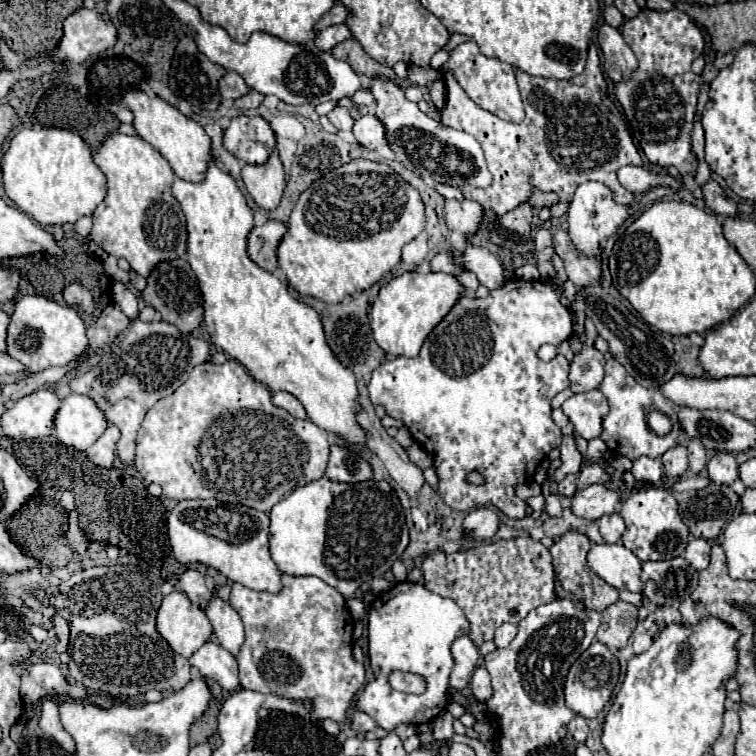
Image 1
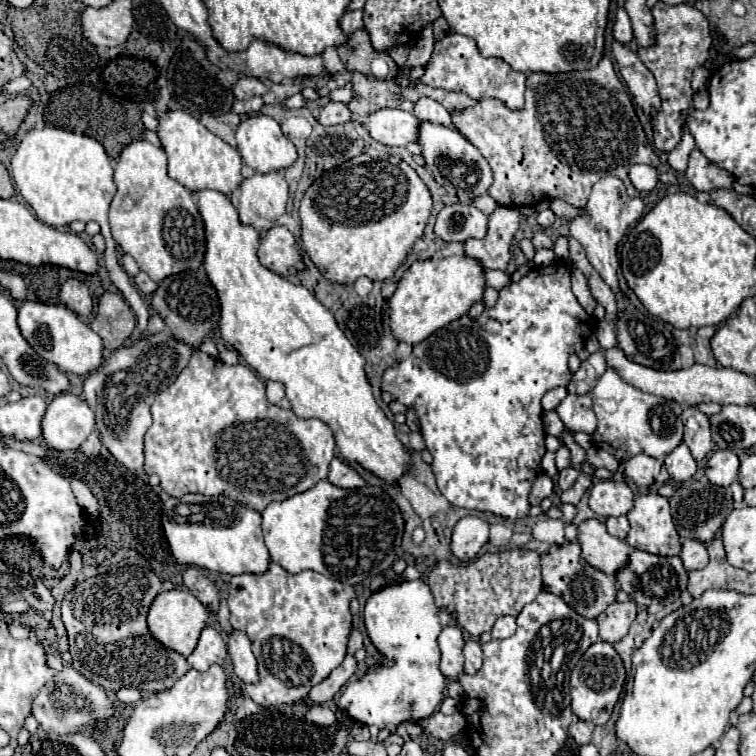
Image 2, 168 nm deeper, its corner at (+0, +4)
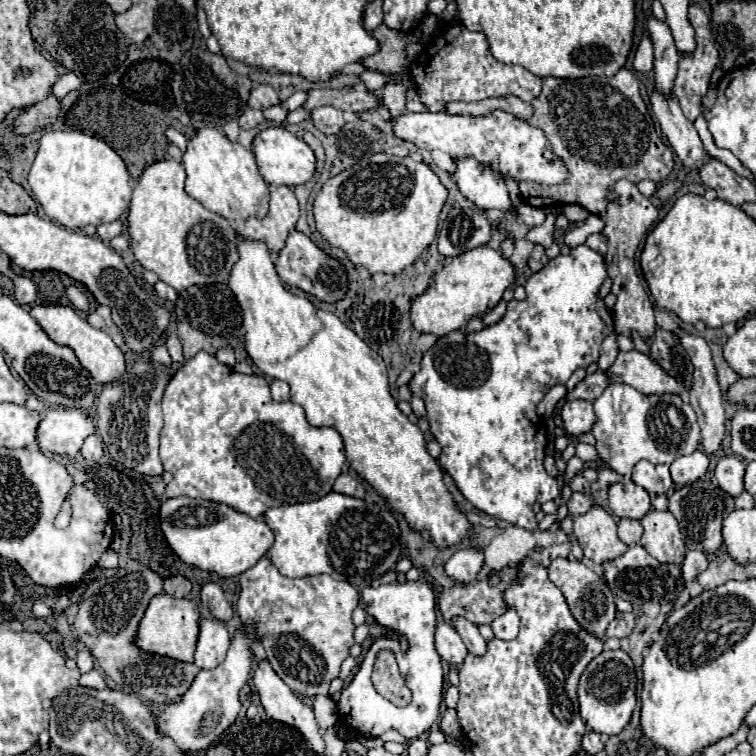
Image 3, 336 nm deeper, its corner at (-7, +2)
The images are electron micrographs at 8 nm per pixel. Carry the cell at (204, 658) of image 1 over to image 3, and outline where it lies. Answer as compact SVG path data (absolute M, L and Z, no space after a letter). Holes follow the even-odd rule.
M200 619L200 633L194 653L194 663L200 669L212 669L224 661L230 647L230 635L226 627L216 619Z

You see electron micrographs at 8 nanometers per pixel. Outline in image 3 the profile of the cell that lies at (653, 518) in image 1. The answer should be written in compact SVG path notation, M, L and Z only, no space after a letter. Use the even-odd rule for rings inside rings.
M650 509L648 515L642 519L644 535L640 545L658 559L660 563L674 563L682 565L684 561L684 541L678 529L678 523L670 511L654 511Z

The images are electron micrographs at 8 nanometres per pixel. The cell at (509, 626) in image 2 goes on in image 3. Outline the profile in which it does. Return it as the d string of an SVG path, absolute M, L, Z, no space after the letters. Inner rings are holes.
M508 609L506 613L502 613L500 617L496 617L492 621L492 631L498 639L514 639L518 635L518 627L520 627L520 617L516 615L516 611Z

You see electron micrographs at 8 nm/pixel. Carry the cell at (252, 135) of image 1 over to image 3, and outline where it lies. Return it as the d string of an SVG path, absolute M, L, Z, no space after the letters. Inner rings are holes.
M266 127L260 131L254 139L254 155L258 161L260 175L270 183L270 185L304 185L314 177L316 171L316 155L314 151L296 135L292 135L286 127Z

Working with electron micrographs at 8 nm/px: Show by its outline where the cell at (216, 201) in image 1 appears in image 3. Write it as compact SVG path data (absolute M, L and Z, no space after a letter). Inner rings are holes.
M240 237L238 243L240 261L232 267L228 285L232 287L244 315L246 329L246 351L254 365L268 377L286 381L290 385L290 397L306 411L306 419L314 427L332 427L336 429L346 445L346 457L350 467L366 479L378 495L382 495L388 505L402 513L412 531L428 531L430 541L438 549L446 549L464 541L472 525L466 515L456 507L452 493L444 483L444 473L438 461L428 453L424 433L418 425L410 423L406 415L398 409L394 397L390 395L388 369L384 359L372 351L350 327L346 327L334 313L320 311L306 297L290 293L282 279L278 277L270 251L260 241L248 241Z

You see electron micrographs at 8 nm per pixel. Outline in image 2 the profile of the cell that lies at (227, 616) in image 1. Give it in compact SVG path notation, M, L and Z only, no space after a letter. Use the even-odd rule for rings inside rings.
M233 629L233 633L227 639L227 647L229 647L229 657L231 657L231 663L233 663L235 675L243 683L257 681L257 661L251 653L249 637L245 633Z

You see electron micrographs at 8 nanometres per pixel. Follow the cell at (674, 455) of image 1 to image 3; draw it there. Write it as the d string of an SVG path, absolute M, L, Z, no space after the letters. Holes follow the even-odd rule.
M694 451L692 455L684 455L670 465L672 481L676 485L694 483L708 471L708 465L710 465L710 461L708 461L706 453L702 453L702 451Z

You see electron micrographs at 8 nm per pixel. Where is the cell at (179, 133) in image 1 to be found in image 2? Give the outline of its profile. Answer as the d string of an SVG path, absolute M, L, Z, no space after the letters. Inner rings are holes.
M167 111L167 115L157 113L157 137L169 157L169 175L187 189L215 189L231 193L243 181L239 151L211 133L193 115L185 111Z

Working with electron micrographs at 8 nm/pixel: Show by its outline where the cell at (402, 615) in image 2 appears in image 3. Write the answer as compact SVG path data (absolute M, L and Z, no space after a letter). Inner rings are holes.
M406 581L406 583L390 583L380 587L366 587L360 595L362 607L366 613L370 613L378 623L382 623L388 631L394 631L408 641L408 649L402 649L400 641L396 637L384 635L378 637L370 649L366 651L364 661L358 667L358 673L342 689L340 701L338 701L338 713L346 725L362 733L364 737L380 737L388 729L396 729L406 739L420 737L426 733L440 715L440 703L442 703L442 683L444 683L444 671L440 663L440 655L434 649L434 629L436 629L436 601L432 587L424 581ZM380 649L392 649L398 659L400 675L404 677L406 685L412 691L412 703L408 707L396 707L388 699L384 699L378 691L374 691L374 685L370 681L372 665L376 659L376 653Z

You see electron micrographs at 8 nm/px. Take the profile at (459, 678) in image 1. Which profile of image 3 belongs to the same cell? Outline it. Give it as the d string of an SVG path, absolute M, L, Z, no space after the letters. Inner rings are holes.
M440 623L436 627L436 651L450 665L460 665L468 655L466 645L462 643L460 635L456 635L456 629L450 623Z

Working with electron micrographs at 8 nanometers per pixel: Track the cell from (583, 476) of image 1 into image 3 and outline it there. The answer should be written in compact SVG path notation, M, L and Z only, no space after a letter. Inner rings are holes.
M572 493L566 505L568 505L568 513L570 515L584 515L592 507L592 501L584 493Z

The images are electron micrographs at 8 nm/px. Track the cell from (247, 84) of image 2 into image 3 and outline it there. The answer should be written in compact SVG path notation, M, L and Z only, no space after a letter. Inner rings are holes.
M256 85L250 93L250 99L248 99L248 105L252 109L266 109L266 107L272 107L272 105L280 105L280 99L278 99L278 93L270 87L270 85Z

